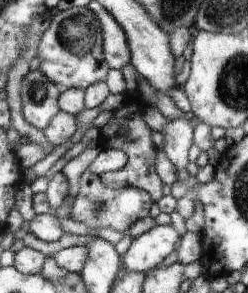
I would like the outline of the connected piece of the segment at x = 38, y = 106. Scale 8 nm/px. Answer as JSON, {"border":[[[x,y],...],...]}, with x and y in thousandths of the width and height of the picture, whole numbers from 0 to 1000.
{"border":[[[161,235],[117,249],[89,290],[93,392],[105,416],[177,447],[242,382],[234,338],[250,304]]]}

